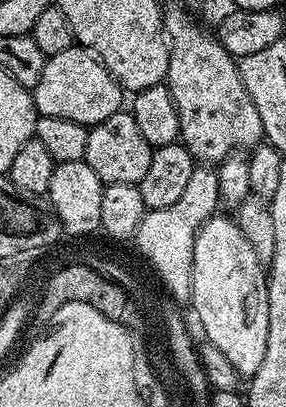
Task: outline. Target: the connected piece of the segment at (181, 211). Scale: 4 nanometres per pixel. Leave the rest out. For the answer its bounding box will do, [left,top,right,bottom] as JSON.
[138,166,220,302]

